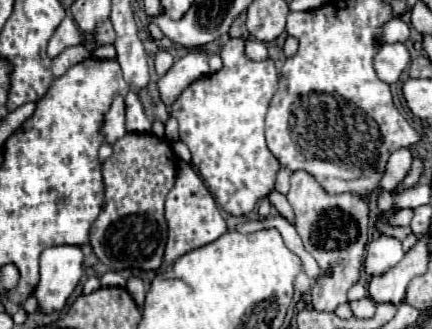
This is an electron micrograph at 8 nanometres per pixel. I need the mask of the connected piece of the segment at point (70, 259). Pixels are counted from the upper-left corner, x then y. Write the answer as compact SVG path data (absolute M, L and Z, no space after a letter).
M57 245L41 253L41 279L35 289L39 309L53 313L65 307L83 275L83 249L79 245Z

